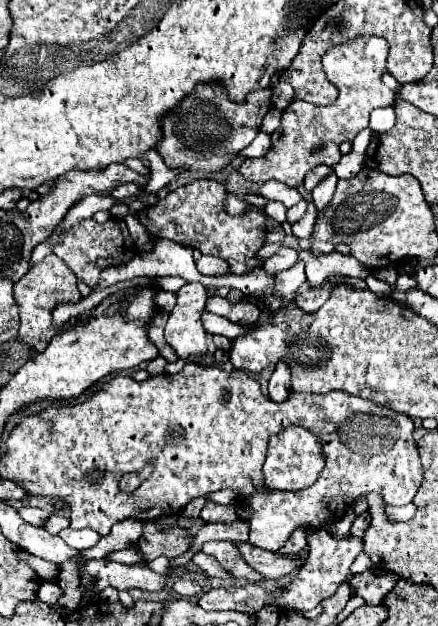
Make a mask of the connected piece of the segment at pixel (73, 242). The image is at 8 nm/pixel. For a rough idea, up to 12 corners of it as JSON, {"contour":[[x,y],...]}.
{"contour":[[84,219],[54,245],[80,281],[96,291],[112,255],[132,239],[124,219]]}

